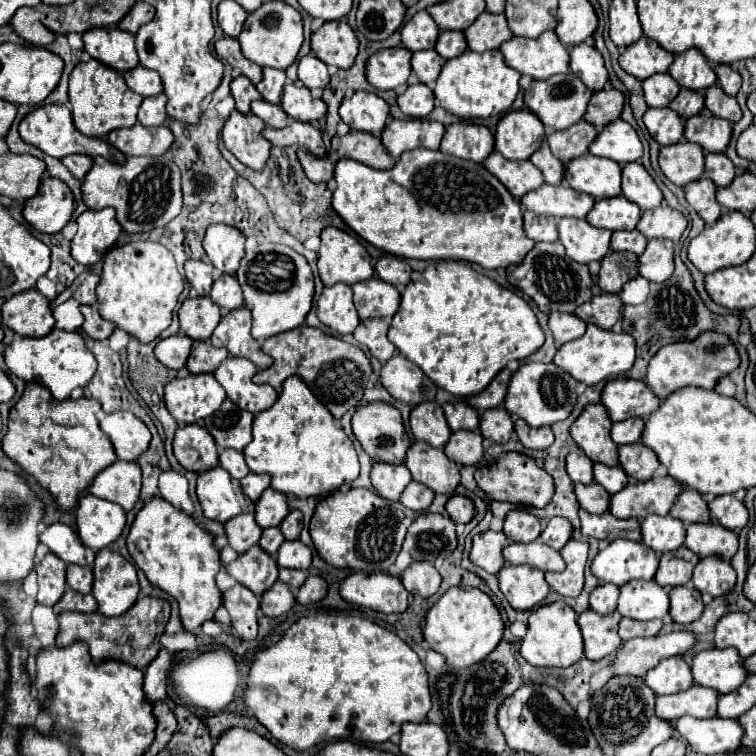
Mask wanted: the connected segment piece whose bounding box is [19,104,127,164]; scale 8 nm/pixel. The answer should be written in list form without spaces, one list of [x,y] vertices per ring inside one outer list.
[[[63,104],[41,106],[41,108],[33,110],[31,114],[27,114],[19,124],[19,134],[27,144],[33,144],[33,146],[41,148],[45,154],[49,154],[53,158],[63,158],[63,156],[69,156],[69,154],[87,154],[87,156],[103,156],[109,162],[119,162],[119,164],[123,164],[127,160],[107,140],[103,140],[103,138],[87,138],[87,136],[79,134],[79,130],[75,130],[75,126],[73,126],[69,108],[63,106]]]

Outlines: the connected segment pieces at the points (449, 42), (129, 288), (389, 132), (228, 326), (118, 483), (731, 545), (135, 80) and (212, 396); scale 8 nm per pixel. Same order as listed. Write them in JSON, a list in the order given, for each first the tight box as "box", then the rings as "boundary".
[{"box":[435,30,467,60],"boundary":[[[445,30],[445,32],[441,32],[439,38],[437,38],[435,50],[437,50],[439,56],[445,58],[445,60],[463,54],[463,52],[467,50],[467,42],[465,42],[465,38],[463,38],[463,32],[455,32],[455,30]]]},{"box":[97,240,183,342],"boundary":[[[133,240],[123,246],[113,246],[103,256],[97,308],[105,320],[111,320],[141,342],[155,340],[171,324],[171,312],[177,306],[181,292],[183,278],[175,268],[173,254],[159,242]]]},{"box":[383,120,445,160],"boundary":[[[391,120],[383,130],[383,146],[397,160],[405,150],[439,150],[445,126],[433,120]]]},{"box":[211,308,273,368],"boundary":[[[235,308],[221,316],[219,326],[211,336],[213,346],[227,348],[231,356],[251,360],[257,368],[269,368],[273,358],[261,350],[257,340],[251,336],[251,312],[247,308]]]},{"box":[89,460,141,512],"boundary":[[[117,460],[95,476],[89,492],[93,496],[121,504],[129,512],[139,500],[141,480],[141,466],[137,462]]]},{"box":[685,524,737,560],"boundary":[[[689,524],[685,546],[693,550],[699,558],[719,556],[731,560],[737,552],[737,534],[719,524]]]},{"box":[123,66,163,98],"boundary":[[[135,66],[135,68],[127,70],[127,72],[123,74],[123,78],[125,78],[127,86],[129,86],[133,92],[137,92],[137,94],[141,94],[141,96],[145,96],[145,98],[163,92],[161,76],[159,76],[157,72],[153,72],[153,70],[143,68],[143,66]]]},{"box":[165,374,225,426],"boundary":[[[187,374],[165,386],[165,406],[179,426],[211,416],[225,400],[225,390],[213,374]]]}]

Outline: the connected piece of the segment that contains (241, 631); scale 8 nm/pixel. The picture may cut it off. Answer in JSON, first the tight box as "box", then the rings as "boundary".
{"box":[223,584,259,640],"boundary":[[[235,584],[223,594],[223,606],[231,616],[235,632],[245,640],[253,640],[257,636],[259,598],[249,588]]]}

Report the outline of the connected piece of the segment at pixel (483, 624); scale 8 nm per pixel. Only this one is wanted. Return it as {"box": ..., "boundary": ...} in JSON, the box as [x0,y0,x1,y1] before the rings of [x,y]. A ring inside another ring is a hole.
{"box":[423,586,505,668],"boundary":[[[453,586],[449,588],[427,612],[427,626],[423,628],[425,642],[431,650],[437,650],[447,658],[447,664],[453,668],[467,668],[495,650],[503,638],[505,624],[493,600],[471,586]]]}

